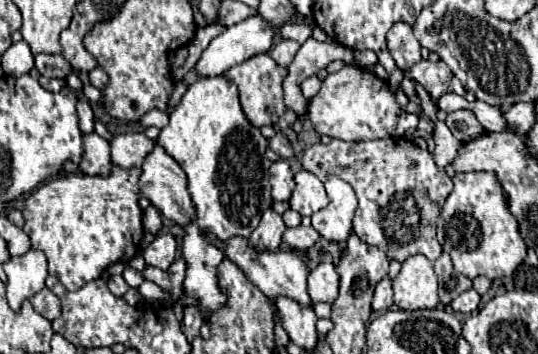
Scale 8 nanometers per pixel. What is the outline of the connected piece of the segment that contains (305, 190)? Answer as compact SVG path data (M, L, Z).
M301 169L295 175L295 183L297 183L297 187L289 199L289 205L293 211L297 211L303 217L309 217L315 211L327 207L329 199L327 199L325 187L313 173Z

